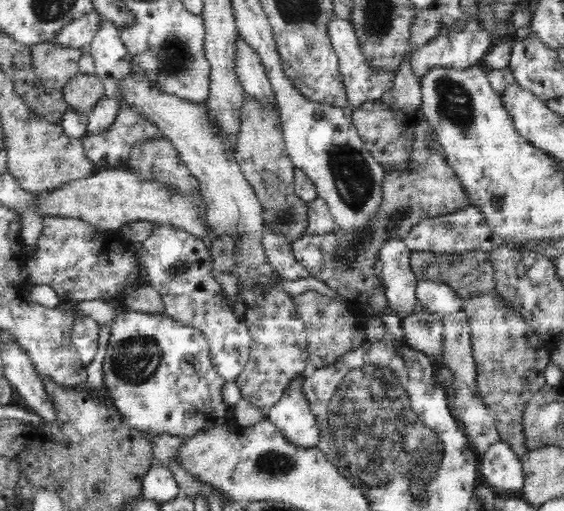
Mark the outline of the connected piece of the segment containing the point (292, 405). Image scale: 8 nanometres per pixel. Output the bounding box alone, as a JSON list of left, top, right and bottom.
[268,375,320,447]

